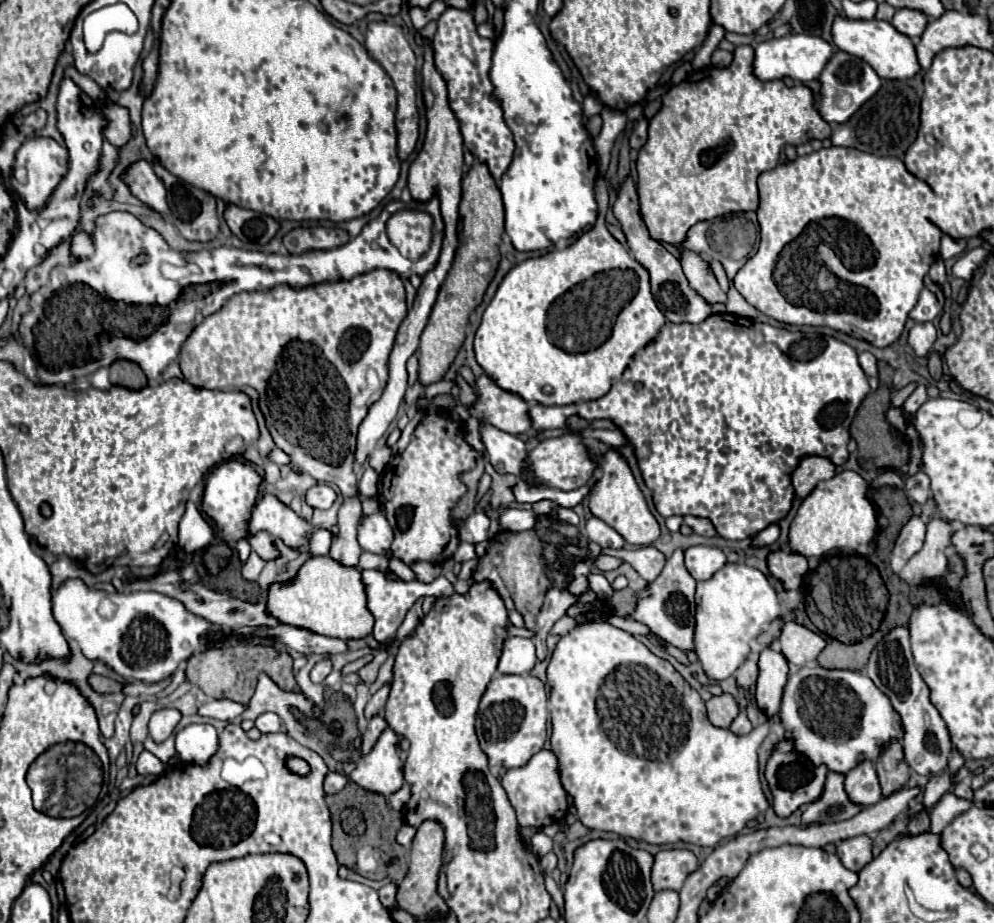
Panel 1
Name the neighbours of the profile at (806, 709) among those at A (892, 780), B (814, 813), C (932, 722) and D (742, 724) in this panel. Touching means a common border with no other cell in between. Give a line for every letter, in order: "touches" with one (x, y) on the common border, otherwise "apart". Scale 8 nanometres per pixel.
A: touches (886, 746)
B: touches (837, 771)
C: touches (888, 700)
D: apart

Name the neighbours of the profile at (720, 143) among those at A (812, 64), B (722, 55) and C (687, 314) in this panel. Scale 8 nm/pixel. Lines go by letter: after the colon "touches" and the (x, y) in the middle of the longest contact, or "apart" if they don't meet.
A: touches (754, 73)
B: touches (724, 66)
C: touches (642, 217)

